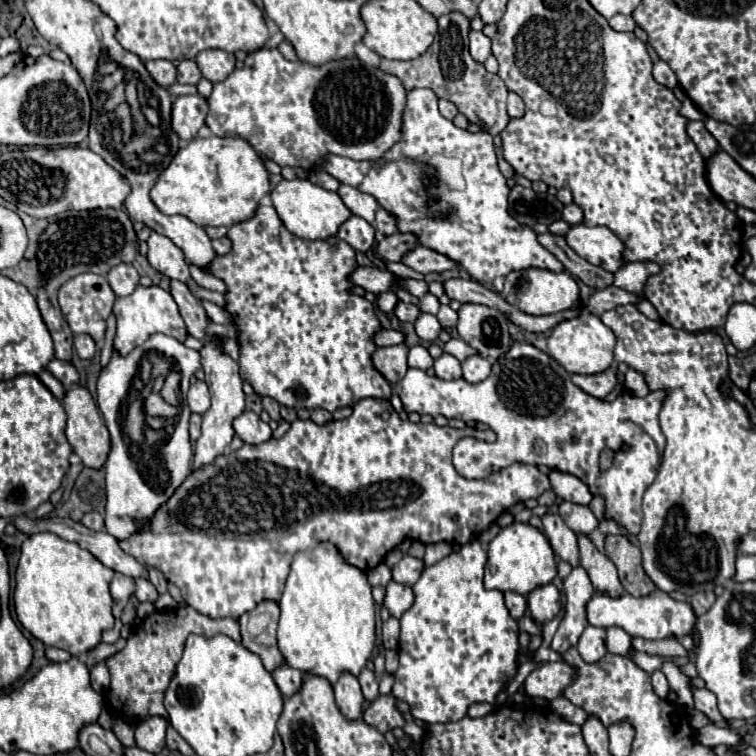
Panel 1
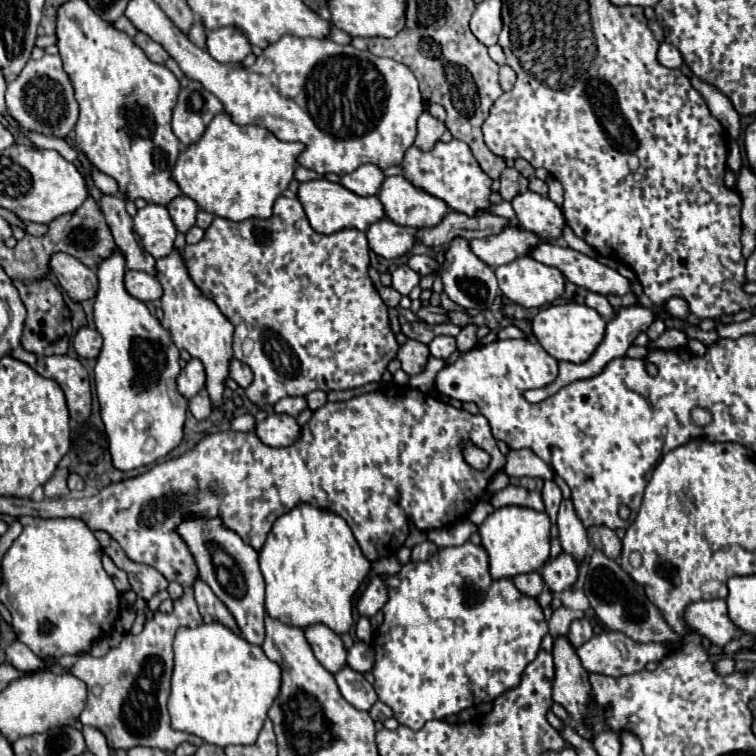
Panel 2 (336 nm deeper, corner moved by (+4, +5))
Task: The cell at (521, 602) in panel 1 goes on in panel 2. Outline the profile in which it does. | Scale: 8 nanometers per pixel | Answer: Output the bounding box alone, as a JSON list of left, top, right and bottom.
[513,572,545,598]

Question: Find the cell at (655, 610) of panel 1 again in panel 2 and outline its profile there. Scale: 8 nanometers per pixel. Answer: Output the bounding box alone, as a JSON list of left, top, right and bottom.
[683,600,741,646]

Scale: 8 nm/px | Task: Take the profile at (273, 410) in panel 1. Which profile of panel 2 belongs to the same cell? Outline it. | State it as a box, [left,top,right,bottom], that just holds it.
[229,360,253,388]

